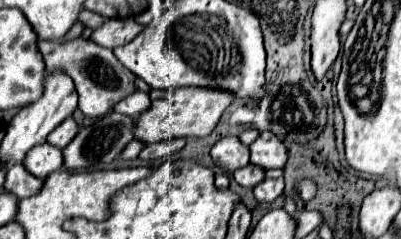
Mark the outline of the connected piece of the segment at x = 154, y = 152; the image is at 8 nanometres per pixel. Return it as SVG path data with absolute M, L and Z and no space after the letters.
M171 139L171 141L159 141L159 143L153 143L153 145L147 145L139 159L143 161L161 161L161 159L167 159L171 157L173 153L177 153L179 149L185 147L185 139Z

